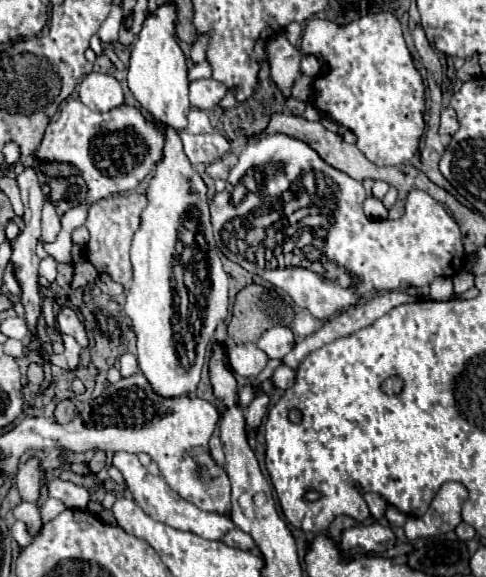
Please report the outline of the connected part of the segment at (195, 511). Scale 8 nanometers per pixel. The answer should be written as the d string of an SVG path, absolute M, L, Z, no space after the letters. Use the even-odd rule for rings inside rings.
M114 453L112 457L112 465L116 469L120 469L120 473L124 475L126 487L130 489L130 493L134 495L134 501L144 509L146 515L150 515L156 521L162 521L178 531L190 531L194 535L200 535L204 539L222 539L230 529L234 529L234 523L230 517L226 515L218 515L218 513L206 513L200 511L196 505L184 501L176 491L172 491L168 487L168 483L162 477L154 477L146 471L146 467L142 467L142 463L138 461L136 455L132 453Z

